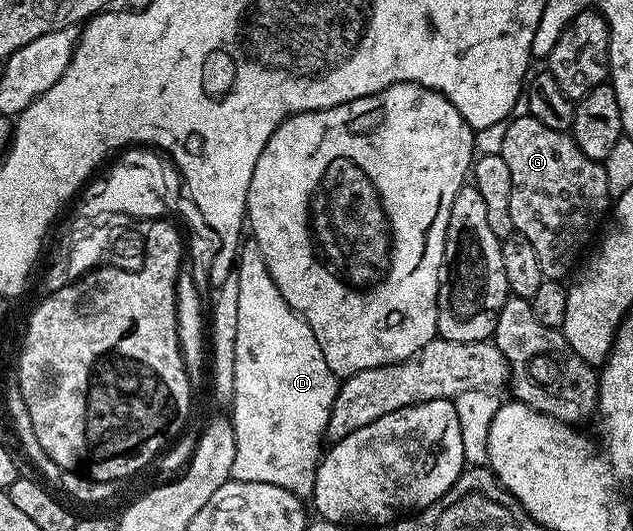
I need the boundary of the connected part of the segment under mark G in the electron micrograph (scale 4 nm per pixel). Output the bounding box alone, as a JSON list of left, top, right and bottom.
[497,115,613,281]

